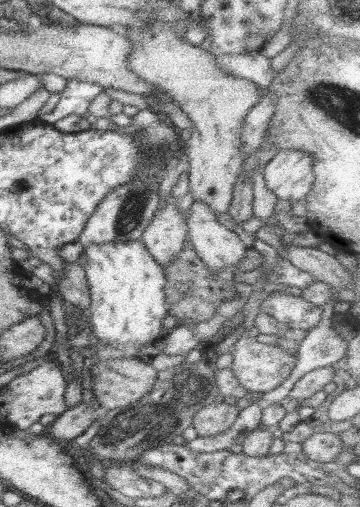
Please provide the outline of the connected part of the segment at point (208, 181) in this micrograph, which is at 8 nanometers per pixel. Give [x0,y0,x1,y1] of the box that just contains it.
[125,24,262,213]

